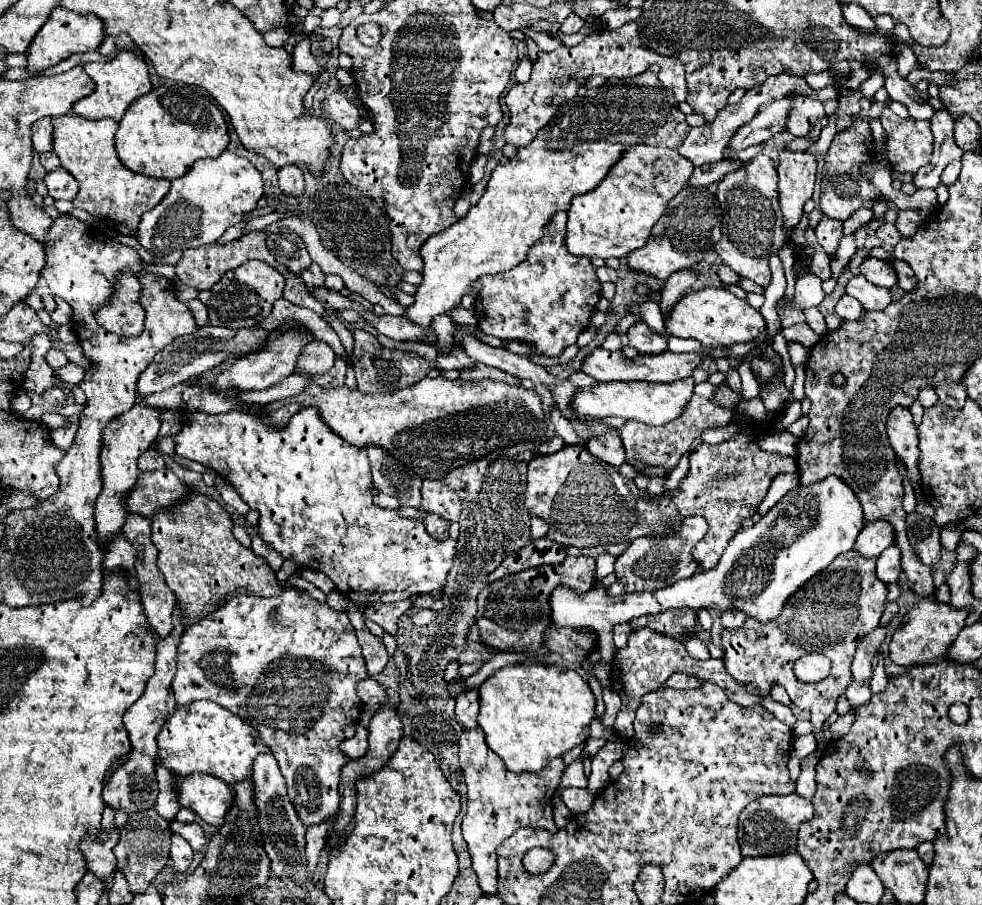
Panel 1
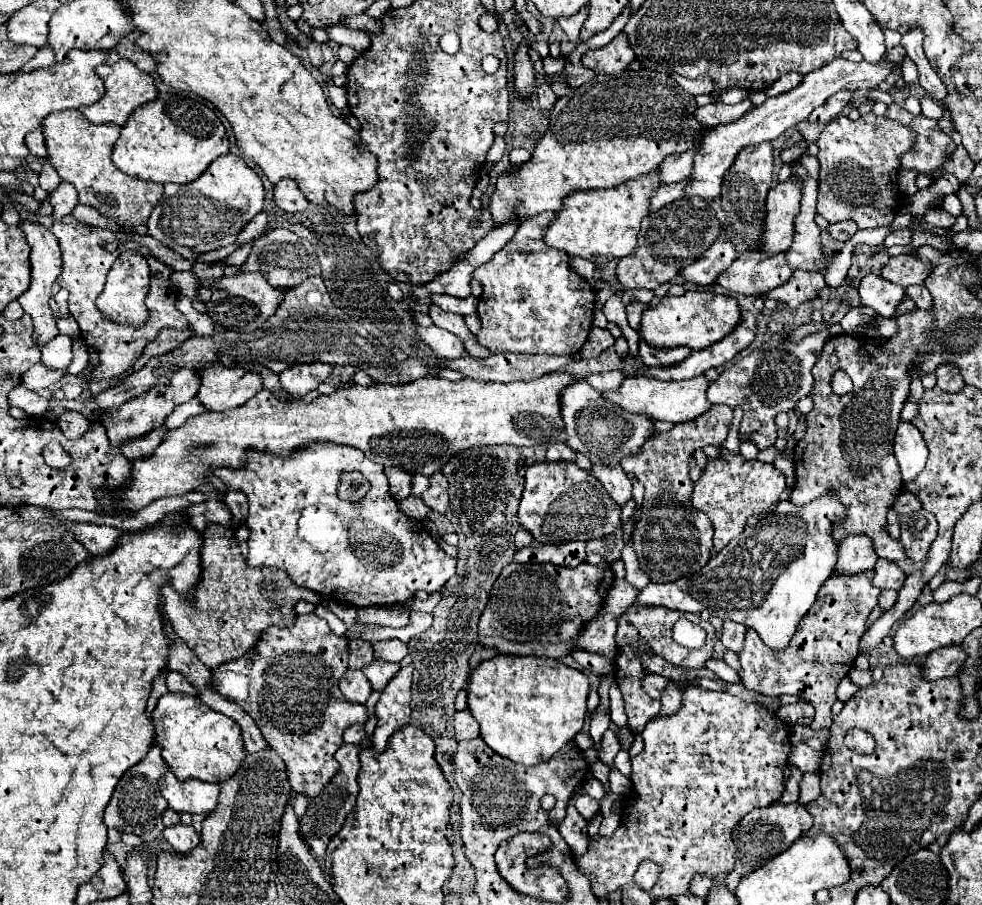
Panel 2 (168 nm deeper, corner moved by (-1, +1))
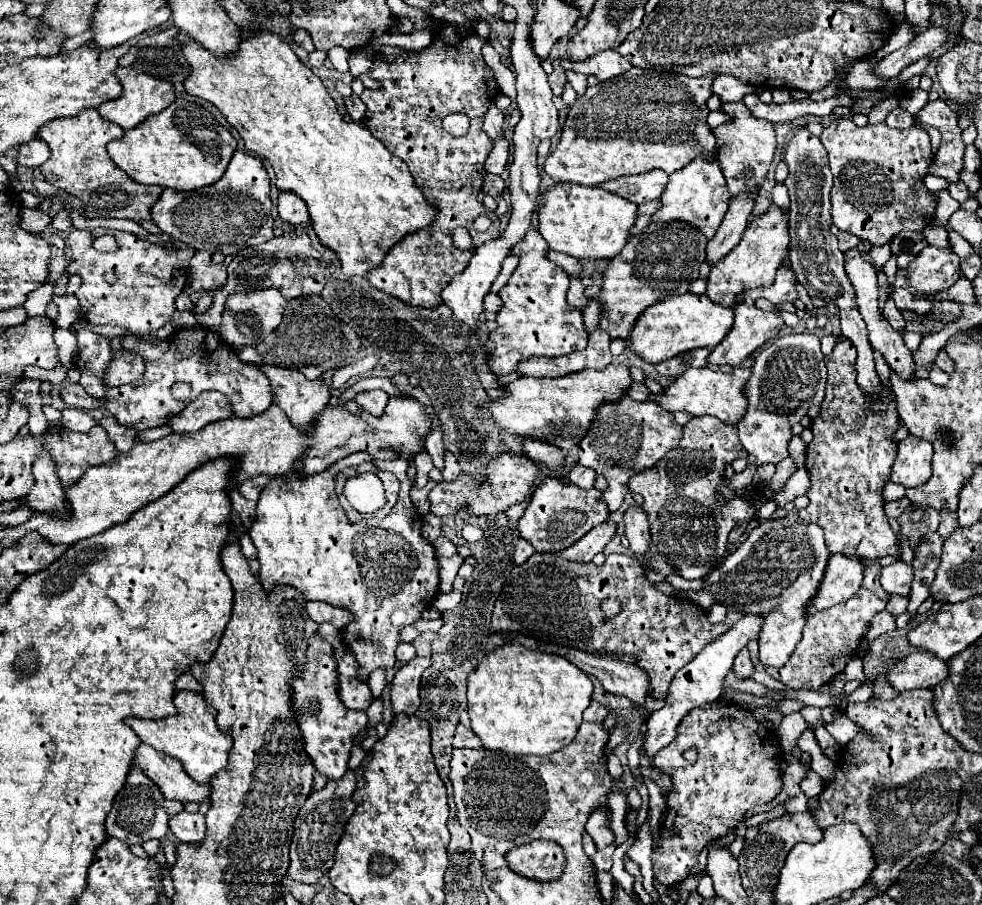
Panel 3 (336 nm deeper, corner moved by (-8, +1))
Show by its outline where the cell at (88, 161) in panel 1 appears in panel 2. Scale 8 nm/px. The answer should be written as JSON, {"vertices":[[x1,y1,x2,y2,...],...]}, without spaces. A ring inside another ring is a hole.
{"vertices":[[57,111,43,119,47,161,59,173,61,181,71,183,79,193,81,205,91,205,101,215,117,221,129,231,147,235,147,219,163,195,163,185,141,181,125,175,111,161,113,141,119,139,121,127,115,123,95,125,81,111]]}

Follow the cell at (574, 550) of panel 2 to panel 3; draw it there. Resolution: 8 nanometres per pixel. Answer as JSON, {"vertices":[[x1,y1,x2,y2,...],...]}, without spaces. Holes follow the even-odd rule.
{"vertices":[[606,521,606,525,594,527,590,533,586,533,580,541,570,545,570,549,562,549,562,553,556,553,558,557,570,559,570,561,580,561,580,563,590,563,596,553,604,549,604,545,614,537,616,523]]}

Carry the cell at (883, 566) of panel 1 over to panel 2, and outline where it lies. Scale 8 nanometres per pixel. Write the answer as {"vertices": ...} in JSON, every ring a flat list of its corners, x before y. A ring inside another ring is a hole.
{"vertices":[[877,559,877,563,875,563,875,577,873,577,873,585,875,587,899,591,903,587,903,583,905,583,905,573,895,561]]}

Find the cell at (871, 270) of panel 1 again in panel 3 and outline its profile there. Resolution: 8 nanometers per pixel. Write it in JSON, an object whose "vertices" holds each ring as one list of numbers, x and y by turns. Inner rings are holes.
{"vertices":[[924,247,908,263,910,287,918,293,934,293,952,287,958,279,960,259,954,251,942,251,936,247]]}

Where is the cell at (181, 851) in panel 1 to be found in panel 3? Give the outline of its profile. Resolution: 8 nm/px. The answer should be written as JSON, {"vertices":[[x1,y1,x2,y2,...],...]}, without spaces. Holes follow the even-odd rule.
{"vertices":[[182,811,178,817,170,819,170,831,182,841,182,843,198,843,206,837,206,825,202,813,188,813]]}

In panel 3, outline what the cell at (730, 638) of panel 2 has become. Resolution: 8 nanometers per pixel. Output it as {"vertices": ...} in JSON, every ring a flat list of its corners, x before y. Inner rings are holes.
{"vertices":[[746,647,736,655,736,659,734,659,734,671,736,671,736,677,742,677,742,679,752,675,754,665,752,665,752,661,750,661,750,653,748,653]]}

